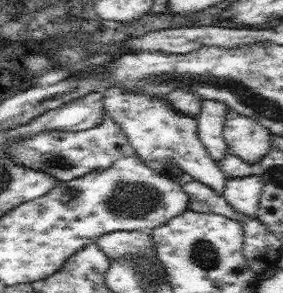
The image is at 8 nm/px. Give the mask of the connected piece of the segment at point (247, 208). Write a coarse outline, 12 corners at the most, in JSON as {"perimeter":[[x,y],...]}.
{"perimeter":[[258,175],[228,178],[223,197],[236,212],[257,218]]}

